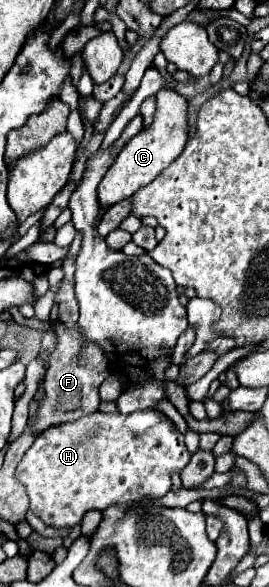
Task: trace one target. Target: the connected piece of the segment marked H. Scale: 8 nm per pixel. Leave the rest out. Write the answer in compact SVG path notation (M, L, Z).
M139 410L129 416L119 412L113 414L91 414L89 418L81 418L81 422L51 426L41 432L33 446L25 452L23 460L17 466L17 478L25 484L31 510L47 524L55 528L75 526L81 522L85 512L89 510L105 510L111 504L127 504L141 496L161 498L171 488L171 472L181 472L191 454L183 444L183 434L177 436L175 424L157 410Z

